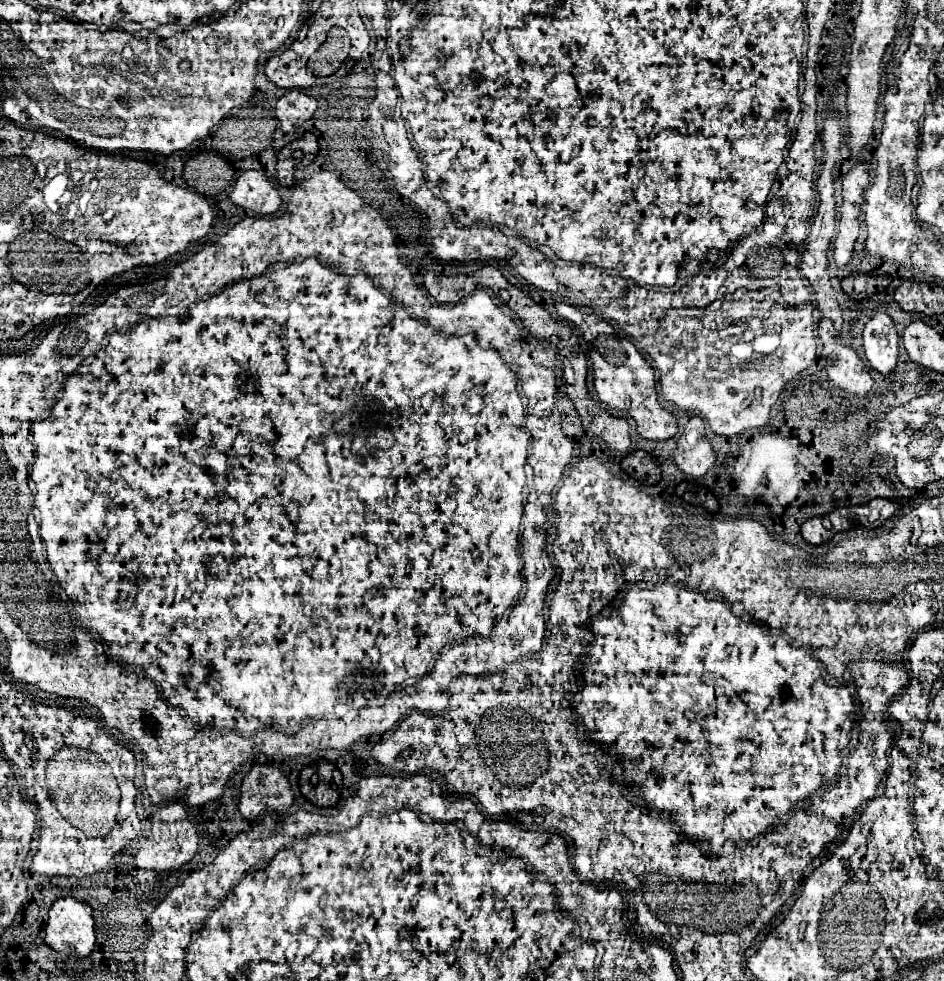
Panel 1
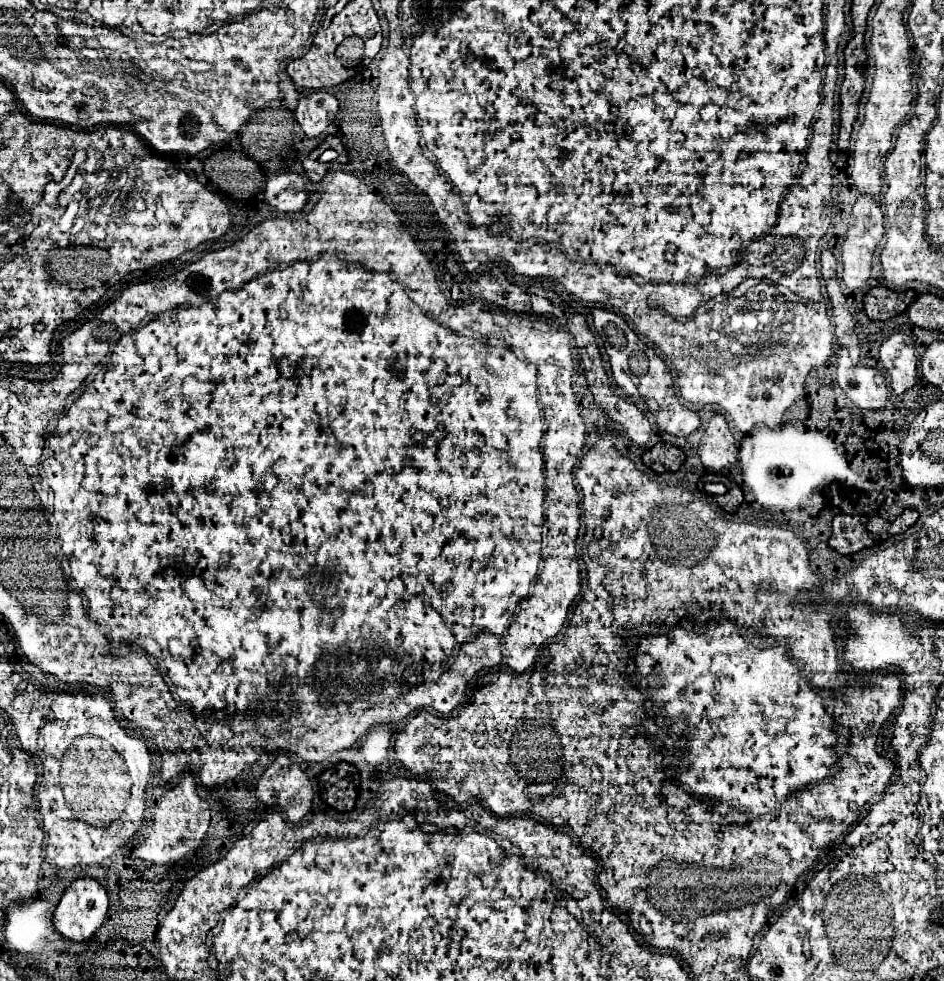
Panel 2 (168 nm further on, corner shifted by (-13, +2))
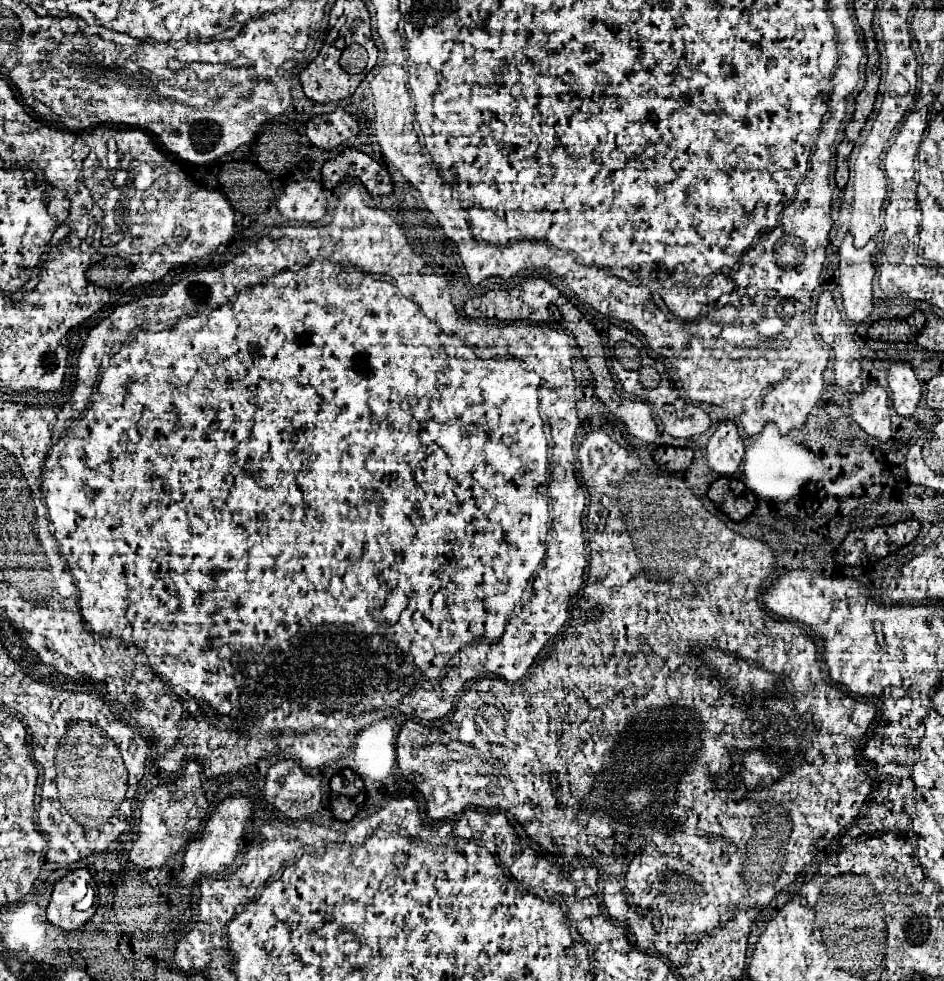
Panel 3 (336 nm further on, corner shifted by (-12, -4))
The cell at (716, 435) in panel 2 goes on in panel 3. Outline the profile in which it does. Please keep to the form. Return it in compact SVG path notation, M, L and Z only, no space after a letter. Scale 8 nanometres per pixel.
M730 420L720 422L706 446L708 466L718 474L730 476L738 470L742 456L744 456L744 444L742 438L738 436L736 424Z

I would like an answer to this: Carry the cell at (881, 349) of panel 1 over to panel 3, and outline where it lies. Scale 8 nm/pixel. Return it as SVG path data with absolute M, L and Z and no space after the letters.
M896 360L888 368L888 386L892 404L900 416L914 414L920 400L920 384L908 360Z

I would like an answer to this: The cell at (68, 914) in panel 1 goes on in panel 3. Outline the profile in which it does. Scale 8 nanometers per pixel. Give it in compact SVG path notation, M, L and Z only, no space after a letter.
M78 868L56 882L52 900L48 906L48 920L54 926L58 926L62 930L78 930L82 926L86 926L86 922L96 914L96 910L98 910L96 904L86 912L78 912L74 908L76 900L86 896L88 884L92 884L92 876L84 868Z

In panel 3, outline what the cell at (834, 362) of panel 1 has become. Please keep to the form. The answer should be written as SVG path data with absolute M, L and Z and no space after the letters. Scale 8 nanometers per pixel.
M870 384L864 392L856 394L850 392L850 414L860 424L864 432L870 436L880 436L880 440L888 440L890 430L890 404L888 404L888 392L882 386Z

